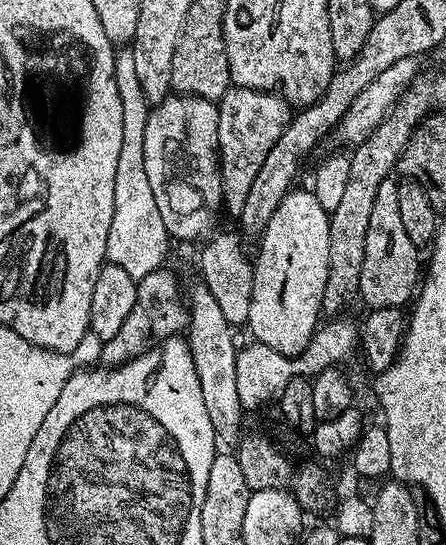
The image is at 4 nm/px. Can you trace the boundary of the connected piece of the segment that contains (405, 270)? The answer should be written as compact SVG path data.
M388 179L378 186L374 210L370 210L370 226L366 229L366 255L362 258L362 274L358 278L359 299L364 299L365 309L404 308L417 295L422 280L421 249L406 235L402 223L402 209L398 206L400 184Z

